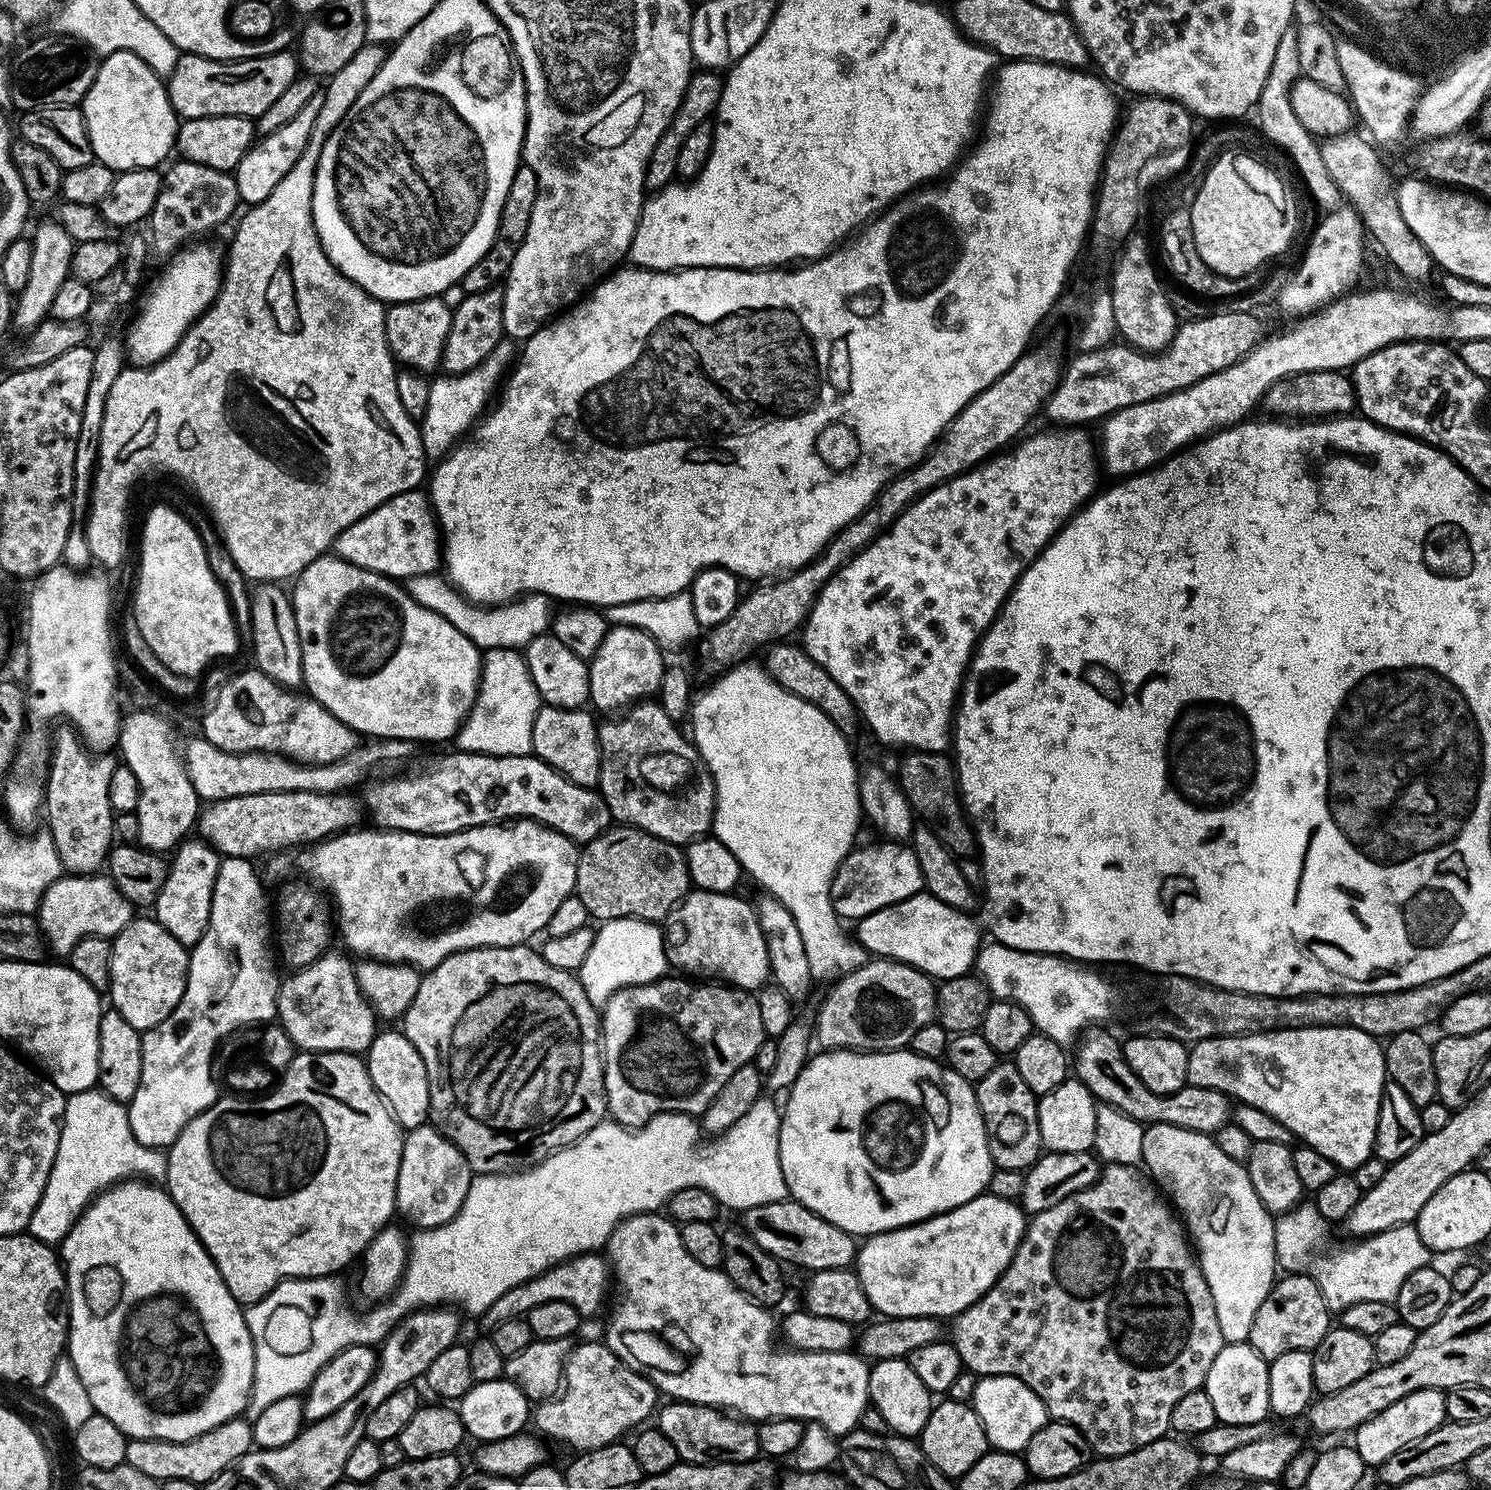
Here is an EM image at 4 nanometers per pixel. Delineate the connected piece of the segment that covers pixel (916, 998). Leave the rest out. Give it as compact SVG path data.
M869 959L860 968L839 977L832 986L814 1019L814 1040L824 1050L904 1050L922 1026L936 1020L937 985L932 977L897 960Z

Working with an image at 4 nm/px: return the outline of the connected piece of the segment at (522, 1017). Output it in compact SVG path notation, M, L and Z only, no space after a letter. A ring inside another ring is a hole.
M522 943L493 948L467 948L450 954L445 960L438 962L438 966L427 969L421 975L418 994L414 994L414 1002L410 1002L402 1017L404 1036L410 1038L414 1050L418 1050L418 1054L422 1054L422 1062L426 1062L426 1074L430 1082L428 1115L431 1127L441 1132L464 1155L476 1174L503 1174L541 1164L545 1156L575 1144L590 1129L601 1124L606 1116L604 1061L597 1005L590 1002L586 990L573 973L558 970L558 966L550 966L543 954L528 947L532 946Z

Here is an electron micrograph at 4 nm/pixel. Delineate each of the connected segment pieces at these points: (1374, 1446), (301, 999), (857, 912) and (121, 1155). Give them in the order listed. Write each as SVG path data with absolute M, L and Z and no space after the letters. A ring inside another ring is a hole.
M1438 1388L1418 1390L1414 1394L1406 1394L1406 1398L1398 1398L1394 1406L1386 1406L1382 1414L1374 1414L1362 1426L1358 1426L1354 1433L1354 1447L1366 1466L1375 1466L1386 1462L1390 1454L1402 1450L1402 1446L1410 1446L1418 1442L1418 1438L1426 1438L1430 1430L1438 1430L1438 1426L1445 1423L1446 1402L1444 1392Z
M325 954L316 960L310 966L305 968L297 968L291 974L292 976L284 976L280 981L280 991L276 993L276 1016L278 1017L278 1023L284 1027L286 1034L290 1034L293 1044L301 1052L350 1052L353 1054L367 1053L368 1048L372 1044L372 1039L376 1037L378 1031L378 1020L374 1015L369 1003L364 999L364 996L360 992L360 987L356 981L356 970L353 961L348 961L347 955L344 956L332 956L333 954Z
M900 842L880 843L884 844L872 844L869 848L853 847L848 857L838 866L830 881L832 909L837 917L855 922L866 914L874 914L874 910L882 910L925 891L922 870L911 847Z
M99 1090L71 1093L64 1105L64 1119L60 1122L60 1141L54 1166L27 1231L43 1244L59 1245L76 1219L105 1188L133 1178L160 1182L165 1179L167 1171L165 1153L147 1148L134 1138L125 1105Z

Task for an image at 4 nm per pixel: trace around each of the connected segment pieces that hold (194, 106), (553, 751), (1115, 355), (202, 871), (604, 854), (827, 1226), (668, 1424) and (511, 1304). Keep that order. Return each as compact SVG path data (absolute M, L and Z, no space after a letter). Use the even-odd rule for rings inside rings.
M277 50L269 56L255 56L245 60L211 60L205 56L181 54L172 73L166 78L168 97L177 117L184 120L206 118L207 116L247 116L255 118L267 110L286 91L290 82L298 79L298 60L284 50Z
M542 706L534 718L531 751L570 782L583 788L596 788L600 783L600 730L595 718L591 711L584 708Z
M1216 312L1205 314L1197 320L1183 321L1177 327L1174 338L1163 352L1149 354L1139 352L1131 344L1105 343L1103 348L1081 351L1072 361L1067 361L1056 388L1042 405L1042 412L1056 426L1088 426L1091 420L1103 421L1111 412L1134 406L1166 394L1174 394L1183 388L1194 386L1211 372L1234 366L1266 335L1264 324L1248 312Z
M199 838L185 839L171 857L168 877L154 905L154 918L165 930L174 934L180 944L197 944L202 934L206 934L221 859L219 852Z
M610 826L601 836L579 849L576 857L575 896L582 898L589 917L593 921L603 922L618 918L635 920L663 921L672 913L673 908L688 895L688 863L684 857L685 849L679 844L671 844L649 832L631 826Z
M785 1198L778 1202L770 1202L762 1206L743 1209L742 1227L766 1254L785 1265L797 1264L800 1268L808 1268L809 1273L822 1270L838 1270L839 1268L852 1268L856 1263L858 1251L857 1237L851 1232L842 1230L826 1218L811 1212L797 1200Z
M672 1400L655 1413L654 1424L670 1438L685 1464L749 1464L761 1455L757 1425L735 1414L705 1404Z
M585 1252L582 1256L571 1256L569 1260L546 1269L542 1275L506 1290L506 1294L502 1294L494 1306L483 1312L482 1321L485 1329L490 1330L498 1326L498 1322L506 1322L506 1318L527 1317L528 1312L534 1310L534 1306L542 1306L542 1302L570 1302L580 1317L596 1316L608 1296L608 1284L610 1288L610 1265L603 1255Z

